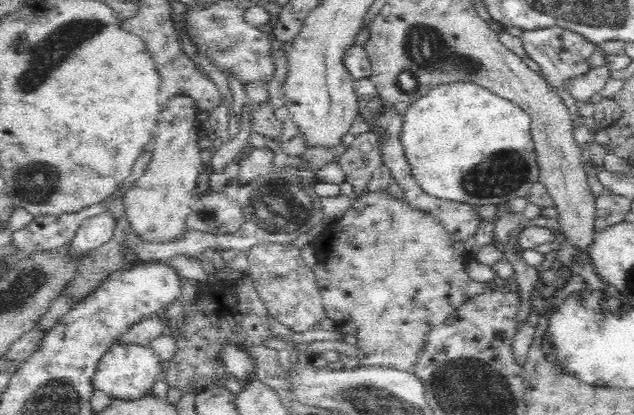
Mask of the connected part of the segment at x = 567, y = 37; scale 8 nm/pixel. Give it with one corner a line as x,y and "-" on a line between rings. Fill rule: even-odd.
553,26
523,31
520,36
525,55
538,63
540,76
555,95
560,91
569,91
572,79
584,77
586,73
592,71
588,59
594,53
594,43
586,36
580,35
580,31

